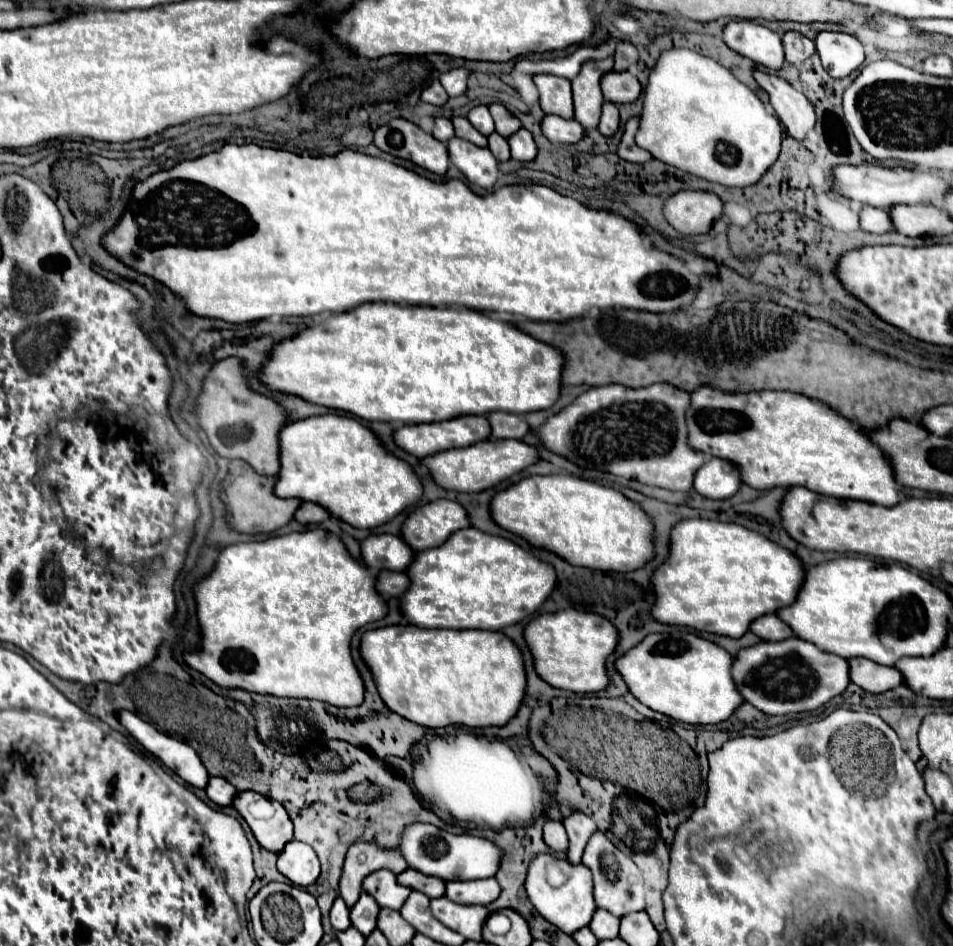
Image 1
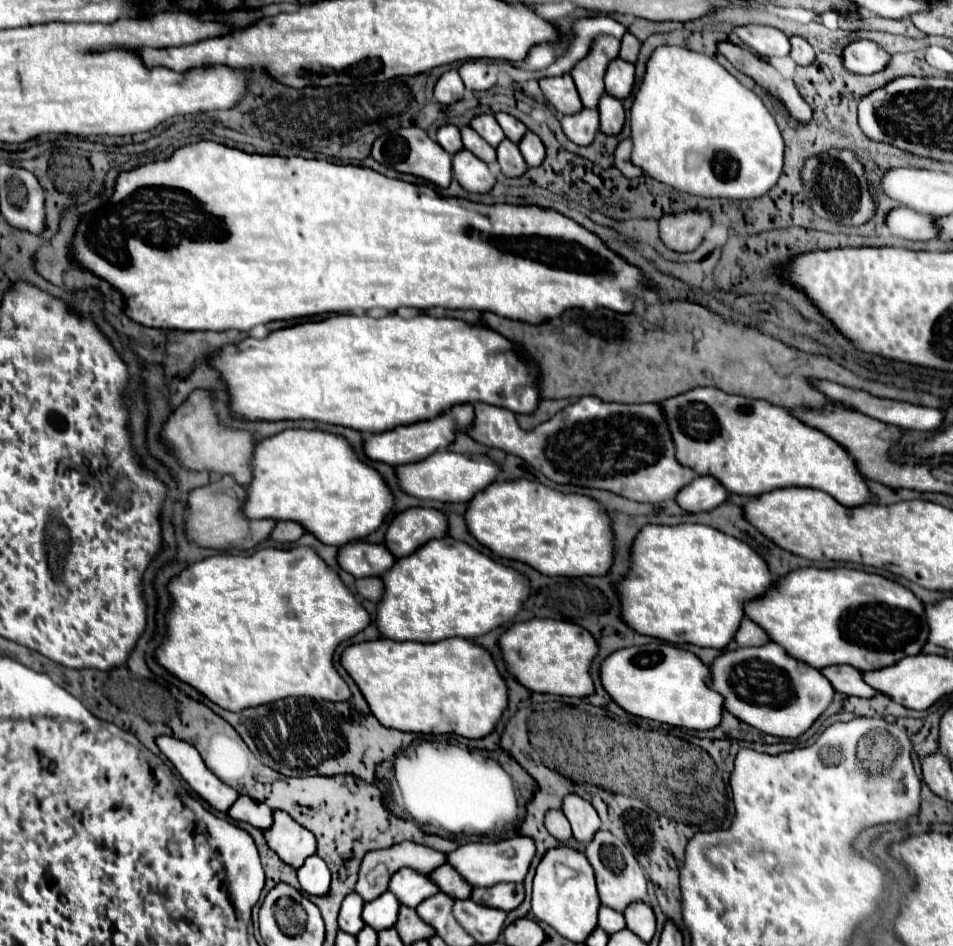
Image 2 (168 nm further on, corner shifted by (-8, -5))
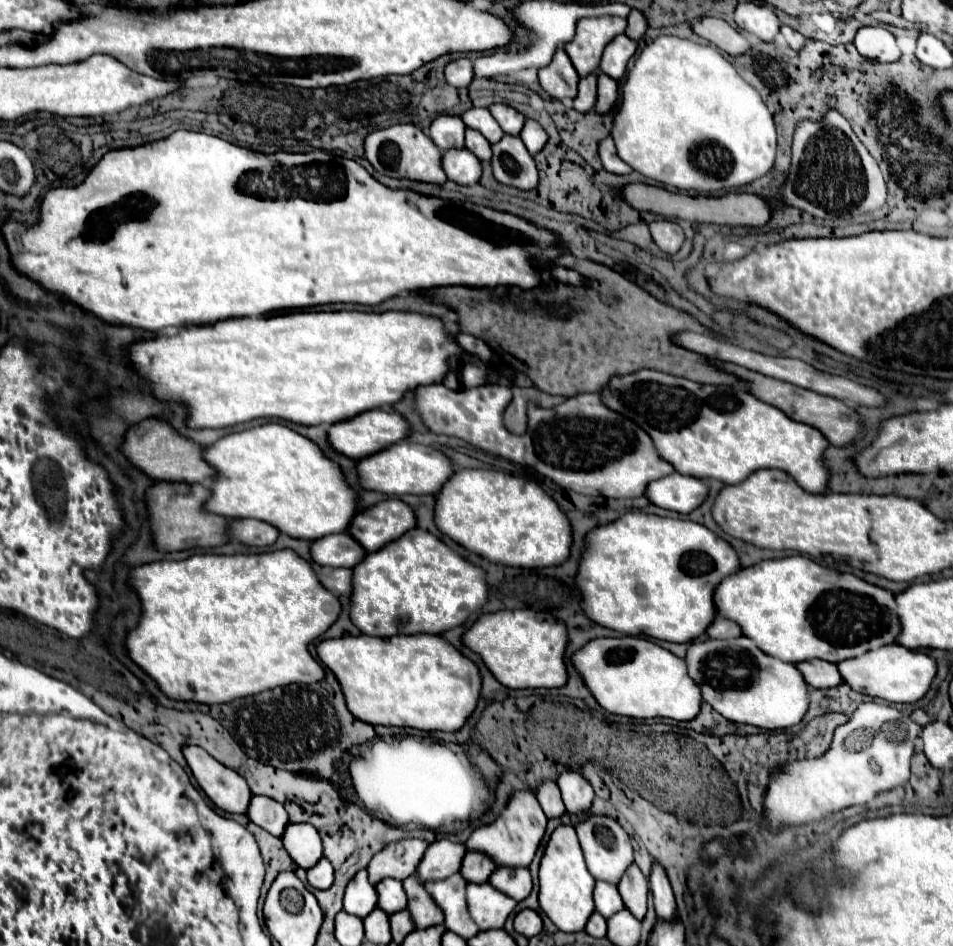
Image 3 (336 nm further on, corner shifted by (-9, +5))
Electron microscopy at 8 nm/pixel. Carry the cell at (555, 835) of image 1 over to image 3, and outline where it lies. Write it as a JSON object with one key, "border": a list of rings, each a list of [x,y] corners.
{"border":[[[545,781],[541,789],[537,789],[537,801],[549,819],[557,819],[567,811],[555,781]]]}

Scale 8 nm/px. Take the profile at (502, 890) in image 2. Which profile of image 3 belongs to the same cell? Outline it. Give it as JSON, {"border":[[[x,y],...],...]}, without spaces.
{"border":[[[497,867],[491,873],[489,885],[499,889],[501,893],[507,893],[515,901],[523,901],[533,887],[529,869],[501,869],[501,867]]]}

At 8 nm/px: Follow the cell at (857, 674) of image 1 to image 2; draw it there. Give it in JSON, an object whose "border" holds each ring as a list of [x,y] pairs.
{"border":[[[834,665],[834,667],[824,667],[820,673],[832,683],[834,691],[844,693],[844,695],[856,695],[856,697],[874,697],[876,691],[868,687],[862,681],[862,671],[848,667],[848,665]]]}

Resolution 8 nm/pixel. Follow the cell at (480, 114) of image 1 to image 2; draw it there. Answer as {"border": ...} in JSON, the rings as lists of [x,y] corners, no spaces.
{"border":[[[478,115],[470,121],[470,125],[474,127],[474,131],[486,139],[492,147],[498,147],[498,143],[504,139],[504,131],[500,129],[500,125],[496,123],[494,115]]]}

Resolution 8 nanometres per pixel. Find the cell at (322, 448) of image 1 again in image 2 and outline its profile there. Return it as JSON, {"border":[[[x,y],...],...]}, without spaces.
{"border":[[[286,429],[256,443],[252,453],[252,483],[248,485],[248,499],[244,499],[244,515],[248,515],[248,519],[298,521],[300,527],[324,545],[340,547],[376,531],[392,511],[392,505],[394,497],[380,473],[362,463],[344,437],[318,429]]]}

